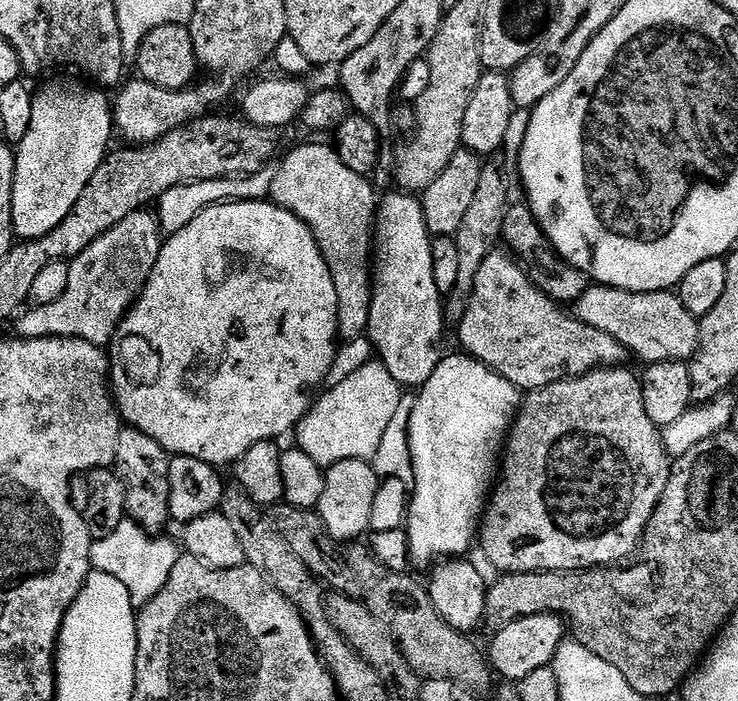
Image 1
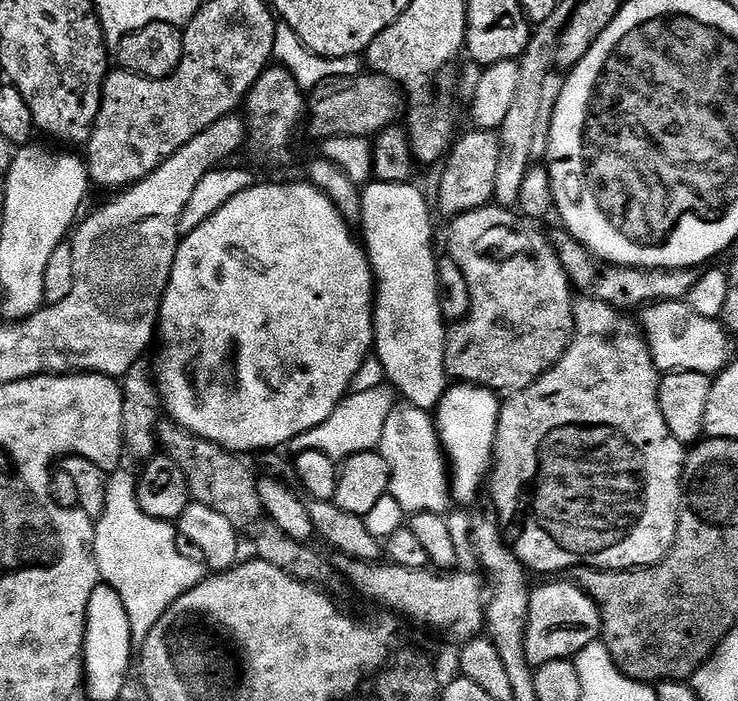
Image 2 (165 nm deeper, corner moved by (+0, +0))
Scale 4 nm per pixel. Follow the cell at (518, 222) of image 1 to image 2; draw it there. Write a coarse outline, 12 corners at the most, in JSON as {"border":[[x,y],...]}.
{"border":[[571,231],[551,233],[581,297],[625,314],[684,300],[696,268],[627,268]]}

